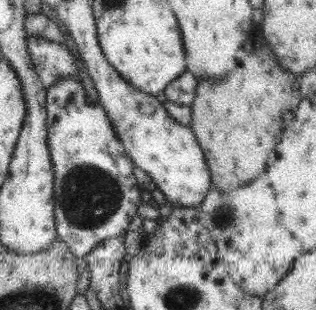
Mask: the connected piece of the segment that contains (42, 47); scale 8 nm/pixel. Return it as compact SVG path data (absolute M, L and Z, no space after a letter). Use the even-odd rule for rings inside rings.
M27 34L27 49L45 89L61 78L77 78L79 60L64 44Z

